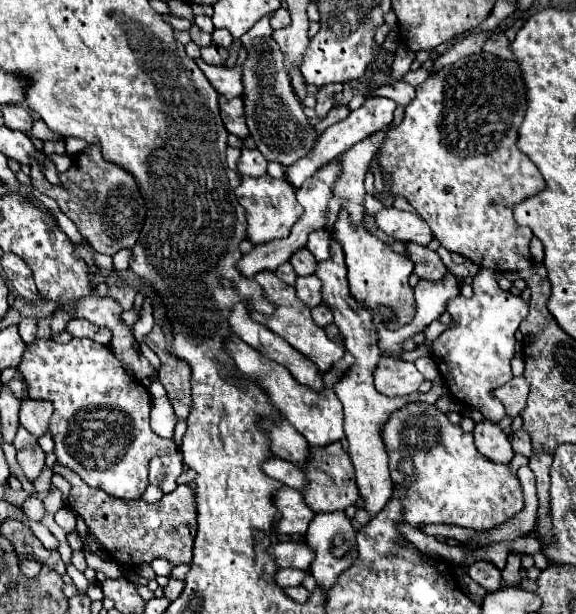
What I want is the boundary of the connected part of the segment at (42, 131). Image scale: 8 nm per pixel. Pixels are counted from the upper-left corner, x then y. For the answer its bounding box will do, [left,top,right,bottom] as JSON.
[29,121,61,141]

